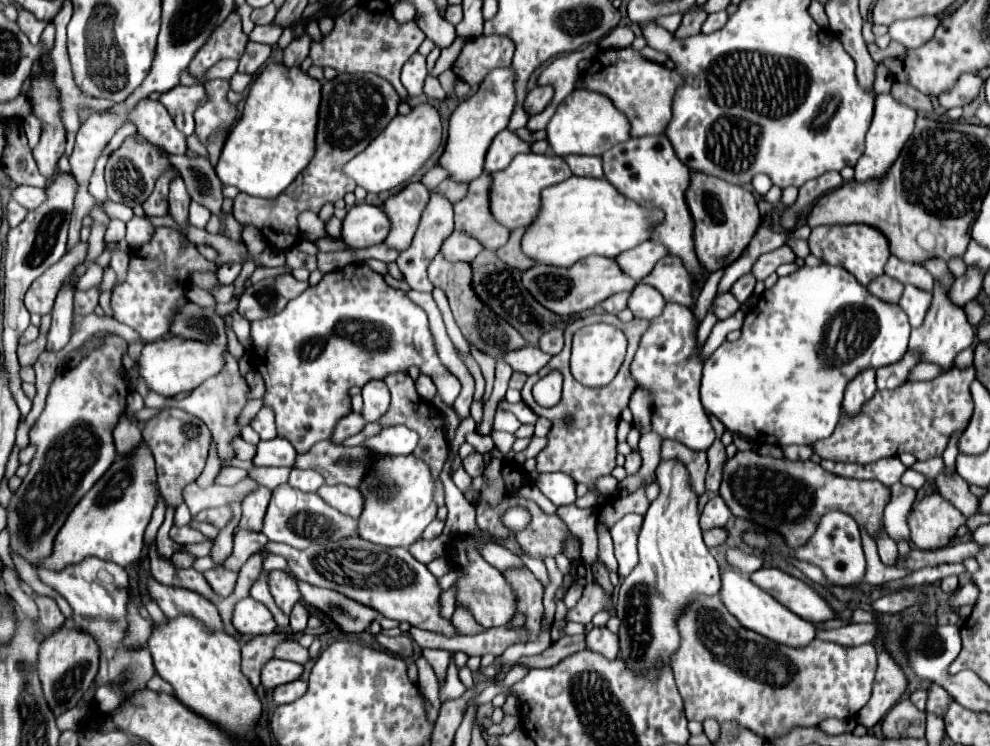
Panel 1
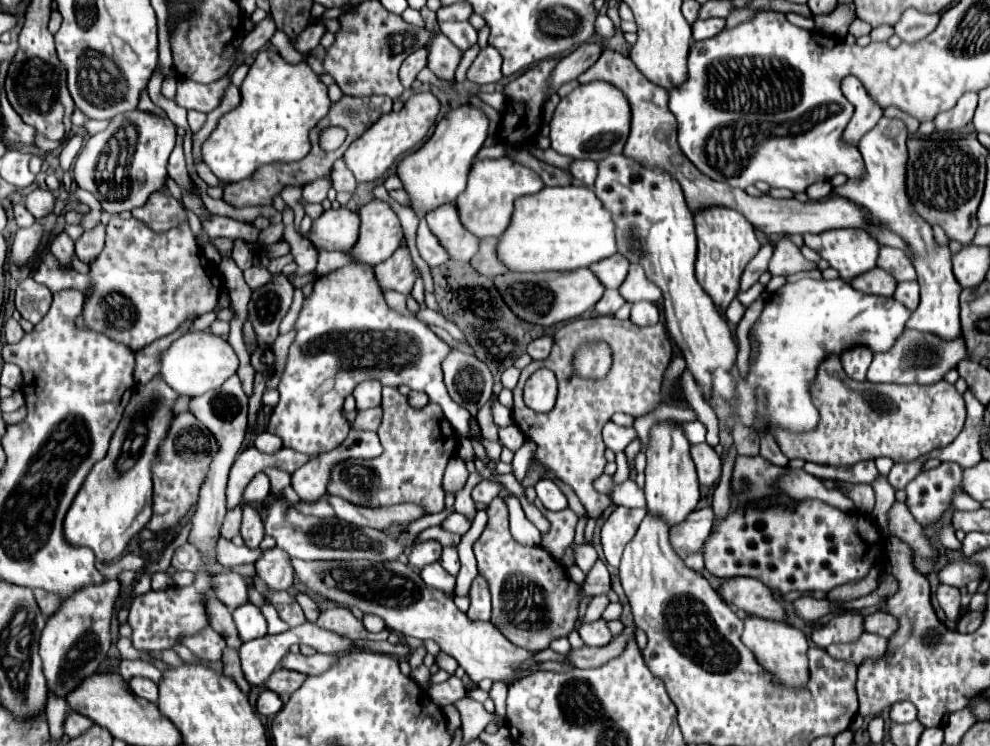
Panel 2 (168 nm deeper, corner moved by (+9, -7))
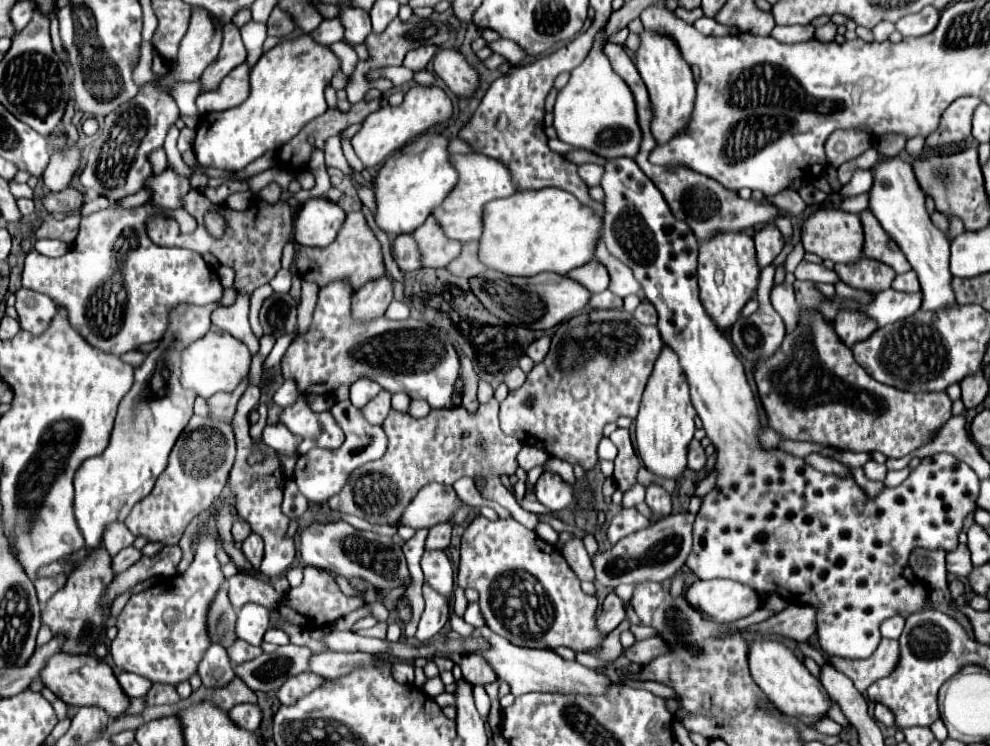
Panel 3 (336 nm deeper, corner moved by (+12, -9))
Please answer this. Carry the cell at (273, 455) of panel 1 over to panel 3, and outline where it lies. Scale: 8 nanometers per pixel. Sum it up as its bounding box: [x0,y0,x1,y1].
[262,425,298,456]

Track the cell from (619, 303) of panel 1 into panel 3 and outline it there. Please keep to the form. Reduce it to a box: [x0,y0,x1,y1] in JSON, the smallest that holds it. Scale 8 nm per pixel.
[590,291,622,309]

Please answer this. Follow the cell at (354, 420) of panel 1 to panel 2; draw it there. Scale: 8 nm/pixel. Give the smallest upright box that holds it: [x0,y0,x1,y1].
[353,405,381,431]

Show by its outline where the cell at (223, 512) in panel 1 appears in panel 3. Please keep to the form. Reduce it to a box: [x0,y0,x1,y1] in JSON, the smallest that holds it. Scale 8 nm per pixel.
[232,519,252,543]

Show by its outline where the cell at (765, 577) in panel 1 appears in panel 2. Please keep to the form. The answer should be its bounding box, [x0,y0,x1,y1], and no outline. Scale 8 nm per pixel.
[719,577,785,621]

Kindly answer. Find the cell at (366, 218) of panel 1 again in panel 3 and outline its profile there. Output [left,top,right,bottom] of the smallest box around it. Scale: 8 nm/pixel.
[294,199,346,247]

